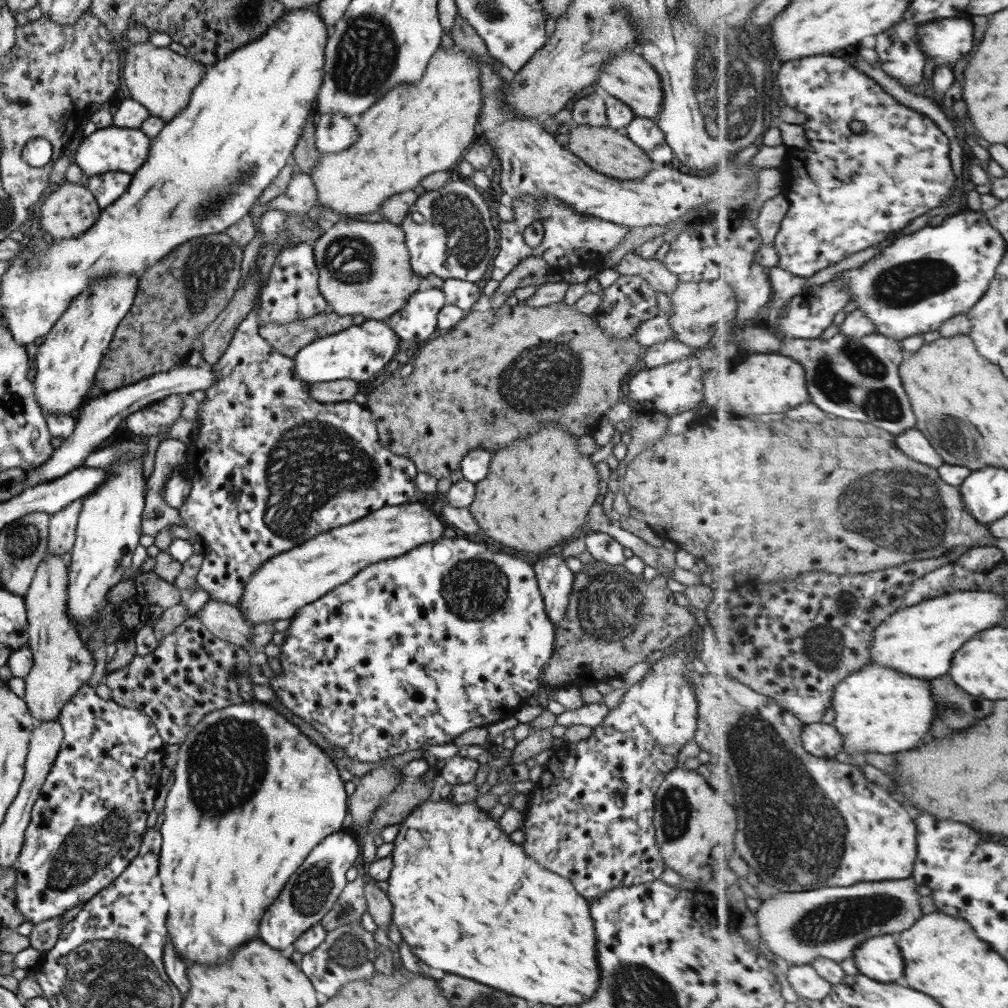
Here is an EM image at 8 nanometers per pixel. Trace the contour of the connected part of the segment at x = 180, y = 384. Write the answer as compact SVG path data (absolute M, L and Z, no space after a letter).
M175 366L163 372L153 373L151 376L137 382L128 383L127 386L104 393L98 397L87 398L75 416L75 426L71 434L66 439L62 439L62 443L52 450L49 459L45 459L43 465L39 464L39 467L35 467L35 469L23 471L25 472L25 479L23 479L23 485L21 485L21 491L19 492L27 490L31 486L37 486L37 484L51 482L51 480L60 478L67 472L82 466L83 460L89 454L93 454L95 448L108 436L111 436L124 418L132 412L137 412L156 400L163 400L170 394L187 397L194 390L205 390L210 387L213 383L216 383L217 379L218 374L212 372L212 370L203 370L200 367L191 366Z

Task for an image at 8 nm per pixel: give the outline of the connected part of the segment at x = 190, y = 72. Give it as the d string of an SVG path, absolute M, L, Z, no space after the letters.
M148 41L126 44L121 51L120 73L130 98L142 104L148 116L169 122L187 106L189 95L201 80L205 66L187 56L179 56L167 47L155 48Z

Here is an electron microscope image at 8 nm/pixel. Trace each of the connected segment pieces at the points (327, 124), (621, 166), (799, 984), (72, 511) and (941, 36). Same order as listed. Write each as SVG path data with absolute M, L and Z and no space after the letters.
M320 114L314 125L314 145L320 154L341 152L349 148L358 139L357 119L343 118L341 114Z
M576 125L568 131L568 151L598 173L619 179L632 181L644 177L656 165L622 131L616 131L609 126Z
M789 965L786 978L799 998L823 1002L834 984L821 977L811 965Z
M83 499L75 500L50 516L48 519L46 552L62 555L71 550L82 503Z
M941 18L918 30L918 42L935 66L957 64L975 48L975 26L967 18Z

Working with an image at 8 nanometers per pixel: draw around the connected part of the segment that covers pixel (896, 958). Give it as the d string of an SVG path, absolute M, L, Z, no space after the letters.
M881 935L863 942L853 958L859 972L877 982L897 983L905 978L906 960L897 935Z

